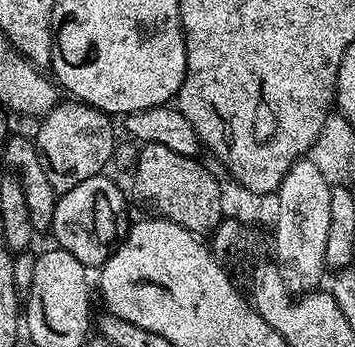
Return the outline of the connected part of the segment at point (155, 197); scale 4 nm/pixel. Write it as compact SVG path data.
M145 144L138 154L138 163L134 166L134 182L138 190L155 206L157 213L170 222L180 224L180 228L191 230L199 236L209 235L219 222L223 221L222 190L214 179L214 174L206 166L201 166L198 158L180 156L180 152L172 152L172 148L164 148L164 144Z

